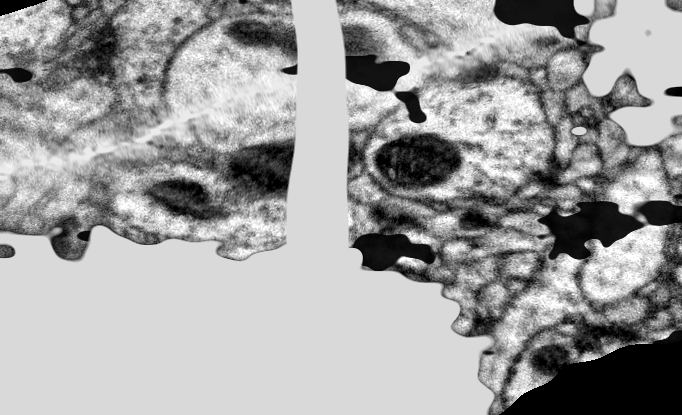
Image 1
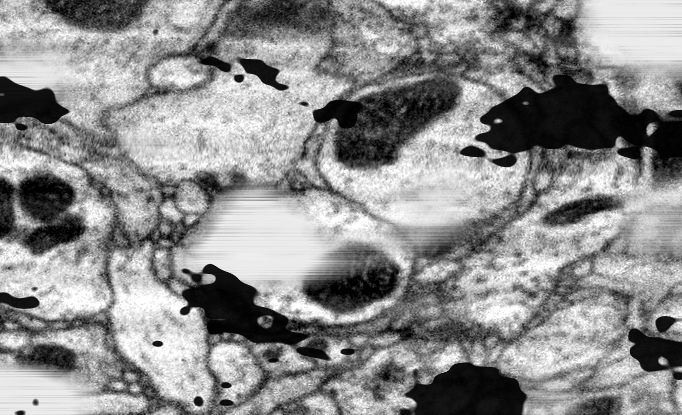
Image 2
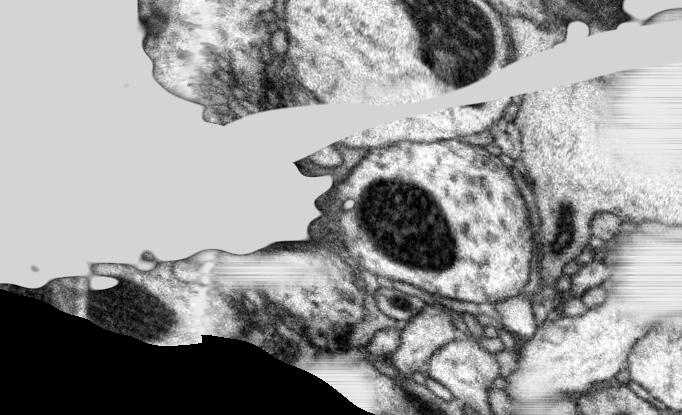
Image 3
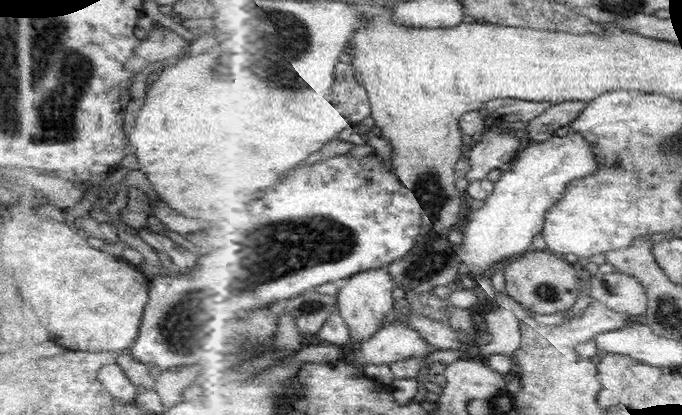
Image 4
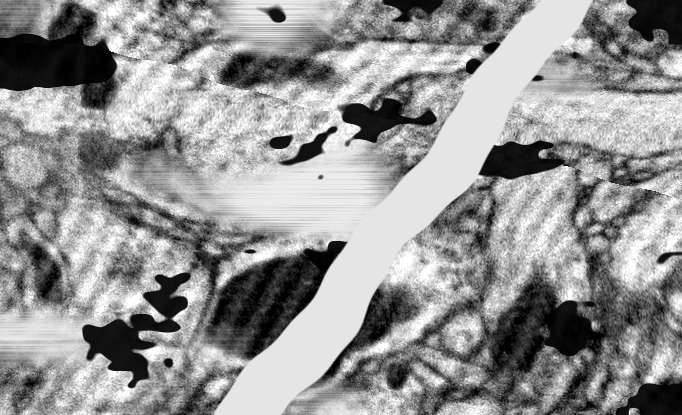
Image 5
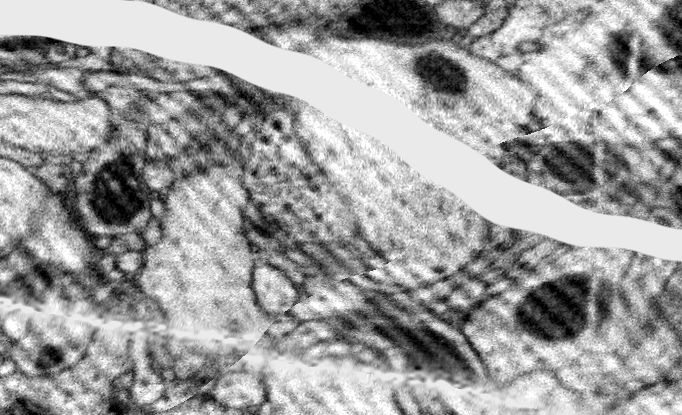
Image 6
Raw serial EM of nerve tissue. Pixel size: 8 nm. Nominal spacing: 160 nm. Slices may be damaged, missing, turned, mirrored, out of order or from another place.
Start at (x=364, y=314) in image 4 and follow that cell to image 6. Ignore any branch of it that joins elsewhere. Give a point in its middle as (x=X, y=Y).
(x=273, y=291)

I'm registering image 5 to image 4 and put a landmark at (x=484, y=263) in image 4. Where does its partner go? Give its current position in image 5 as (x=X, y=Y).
(x=615, y=350)

